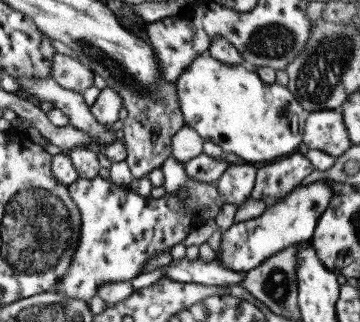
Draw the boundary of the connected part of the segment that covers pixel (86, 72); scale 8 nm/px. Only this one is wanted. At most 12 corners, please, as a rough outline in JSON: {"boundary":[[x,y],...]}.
{"boundary":[[57,52],[50,77],[78,93],[94,85],[94,74],[76,58]]}

